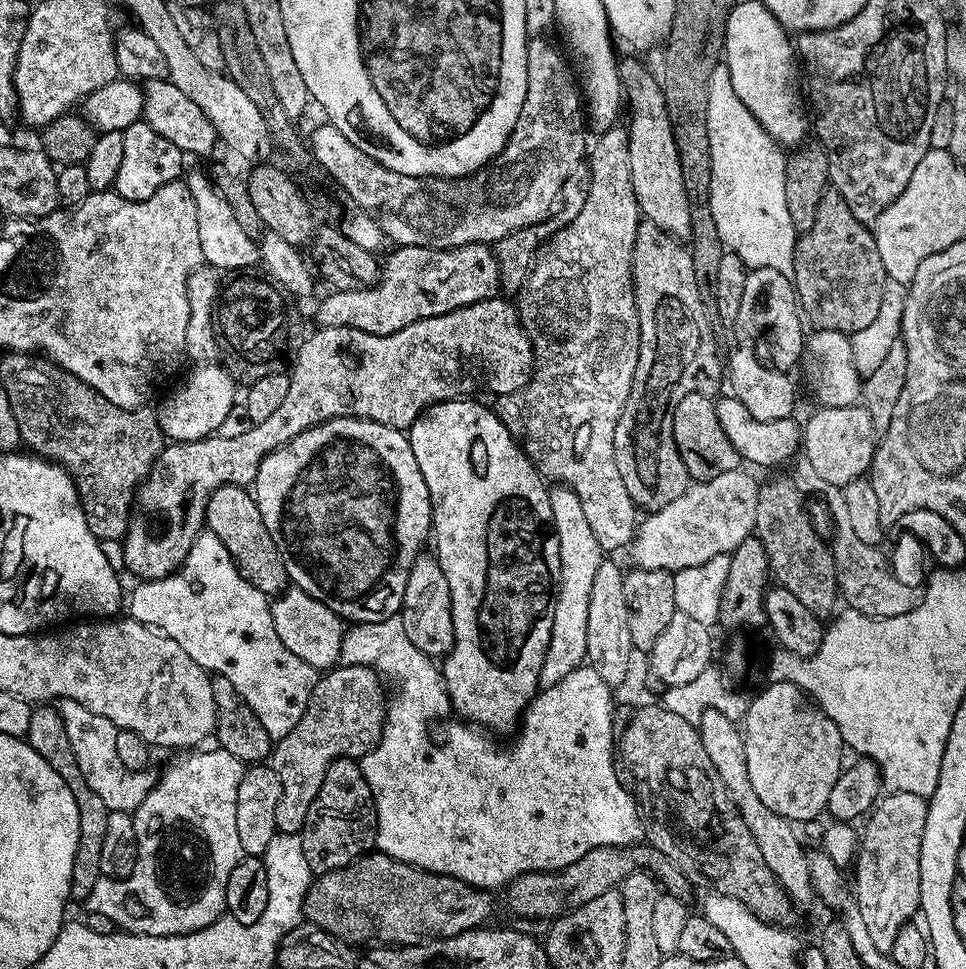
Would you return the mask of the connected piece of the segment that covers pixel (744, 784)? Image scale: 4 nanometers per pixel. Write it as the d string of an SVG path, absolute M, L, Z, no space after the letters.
M706 712L698 721L698 731L702 746L706 746L706 754L710 754L710 762L714 762L714 770L718 770L718 778L722 778L722 786L726 786L738 814L742 814L742 822L746 822L750 834L754 834L754 842L758 842L762 862L770 868L770 874L780 883L784 895L797 909L810 907L817 899L811 880L810 856L804 853L792 829L795 828L793 821L775 816L769 808L762 806L762 798L754 794L754 786L750 786L750 774L746 774L744 737L737 721L729 720L720 712Z

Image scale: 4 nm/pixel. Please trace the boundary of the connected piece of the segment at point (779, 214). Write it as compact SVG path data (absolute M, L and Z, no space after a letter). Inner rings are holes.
M724 80L724 88L715 88L713 84L708 86L708 109L706 110L706 130L710 138L710 190L708 191L708 205L714 214L714 226L718 226L718 234L722 238L725 249L734 253L738 258L742 258L742 262L749 270L754 268L769 268L770 270L778 270L782 274L791 277L794 270L794 250L798 233L794 222L790 222L790 210L786 207L786 166L788 161L781 145L770 138L770 134L766 134L766 130L754 118L754 114L750 114L750 110L746 110L746 106L742 106L742 102L738 98L738 94L734 94L734 86L730 86L730 80Z

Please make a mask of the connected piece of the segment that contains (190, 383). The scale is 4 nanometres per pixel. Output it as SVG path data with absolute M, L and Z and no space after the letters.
M214 362L197 365L197 369L177 392L171 398L164 399L160 408L157 407L159 428L169 441L198 441L202 437L217 433L221 424L227 420L234 406L237 385L227 369L218 365Z

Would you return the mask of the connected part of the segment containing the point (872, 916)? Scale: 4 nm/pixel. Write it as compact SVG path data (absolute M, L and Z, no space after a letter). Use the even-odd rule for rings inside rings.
M888 792L876 801L870 815L868 825L862 828L859 837L859 848L856 851L856 882L854 893L858 907L866 922L866 931L877 950L891 953L894 938L898 938L898 930L913 919L912 915L920 912L920 851L922 850L922 834L926 830L926 814L928 800L918 794L905 792Z

